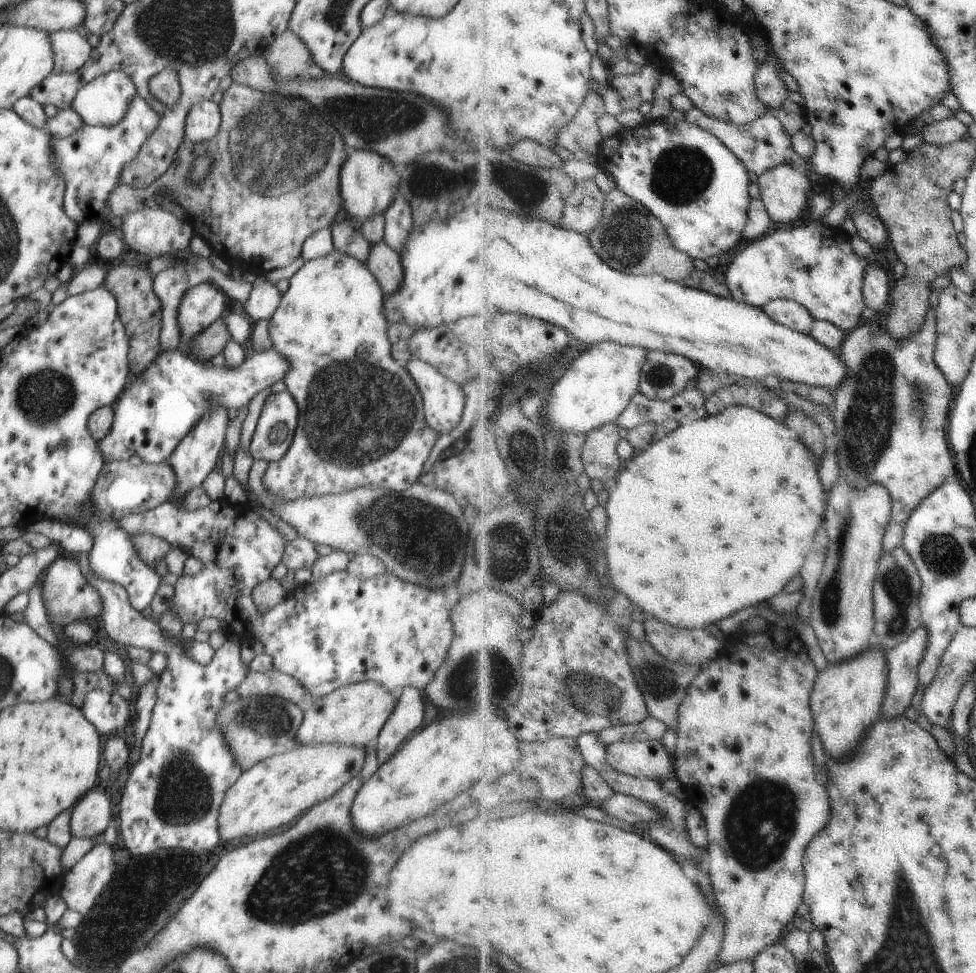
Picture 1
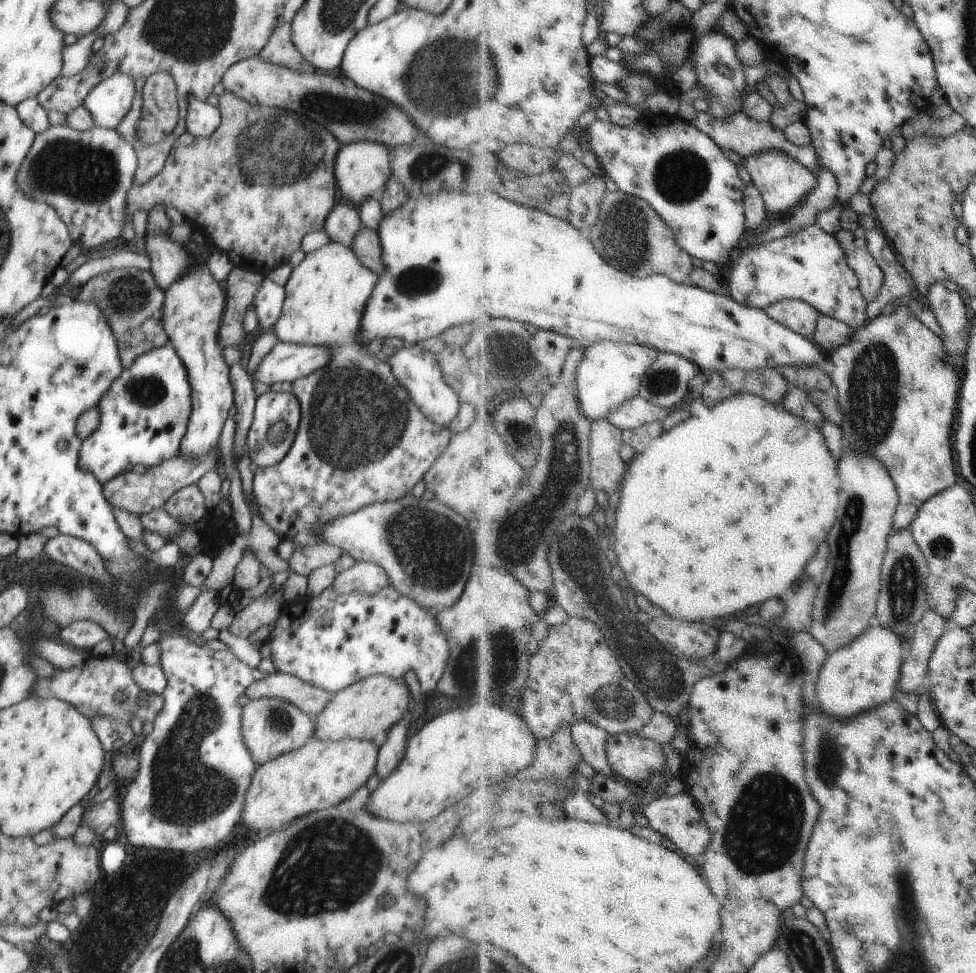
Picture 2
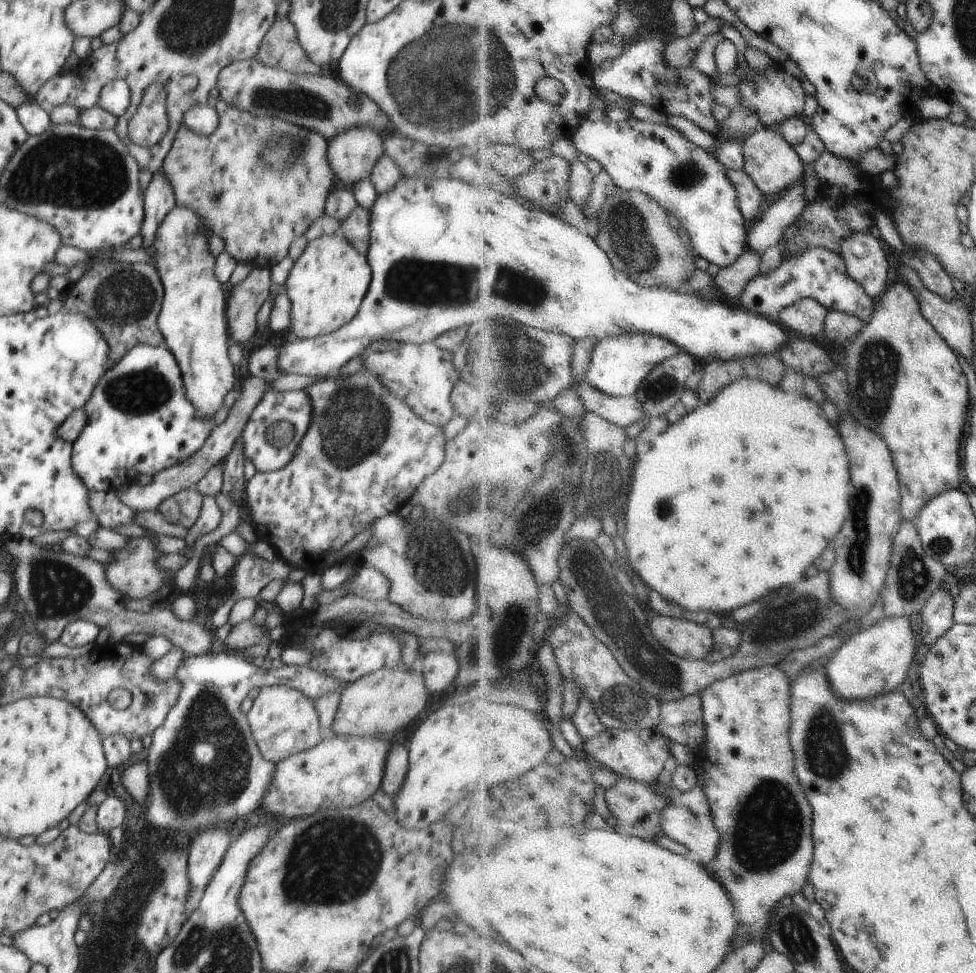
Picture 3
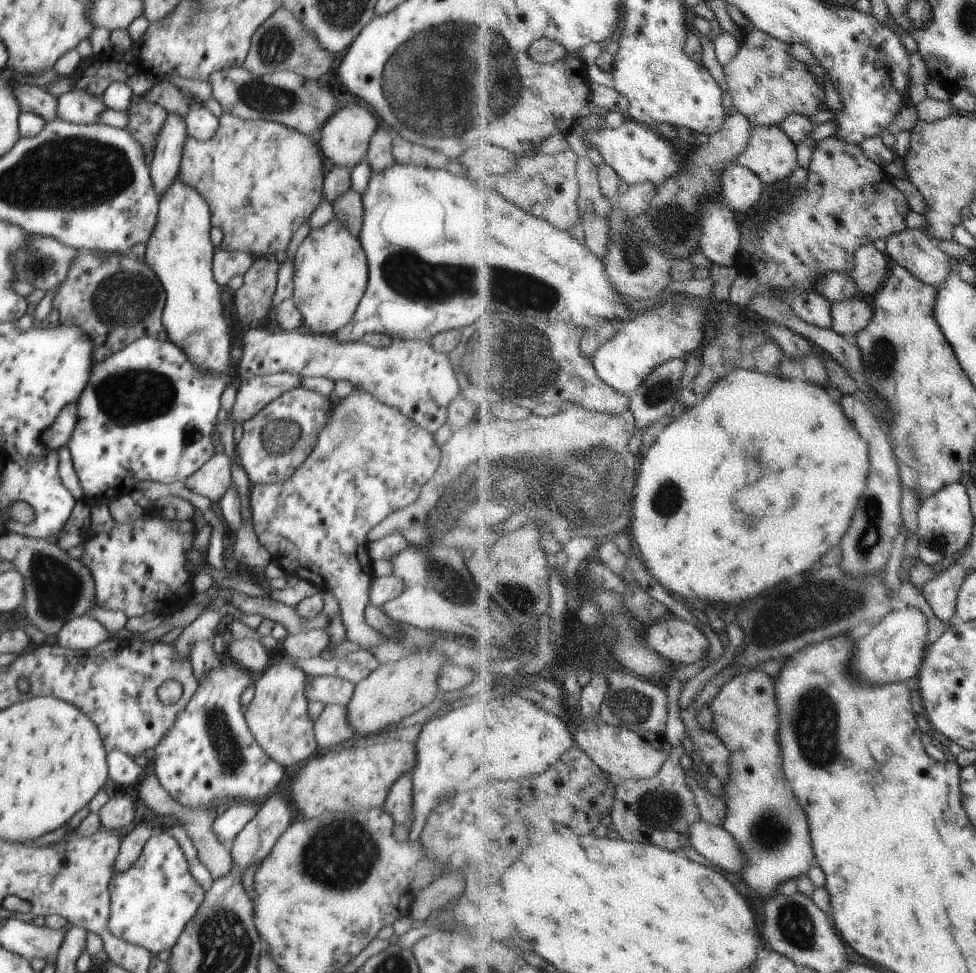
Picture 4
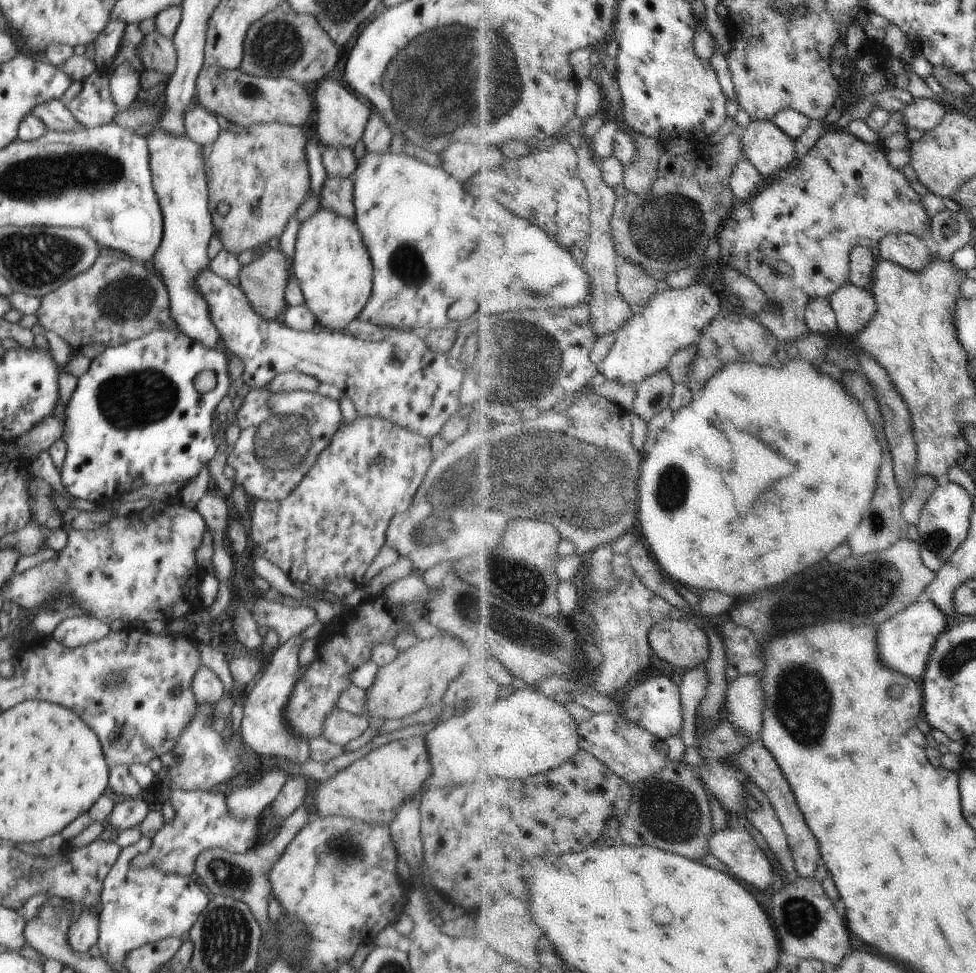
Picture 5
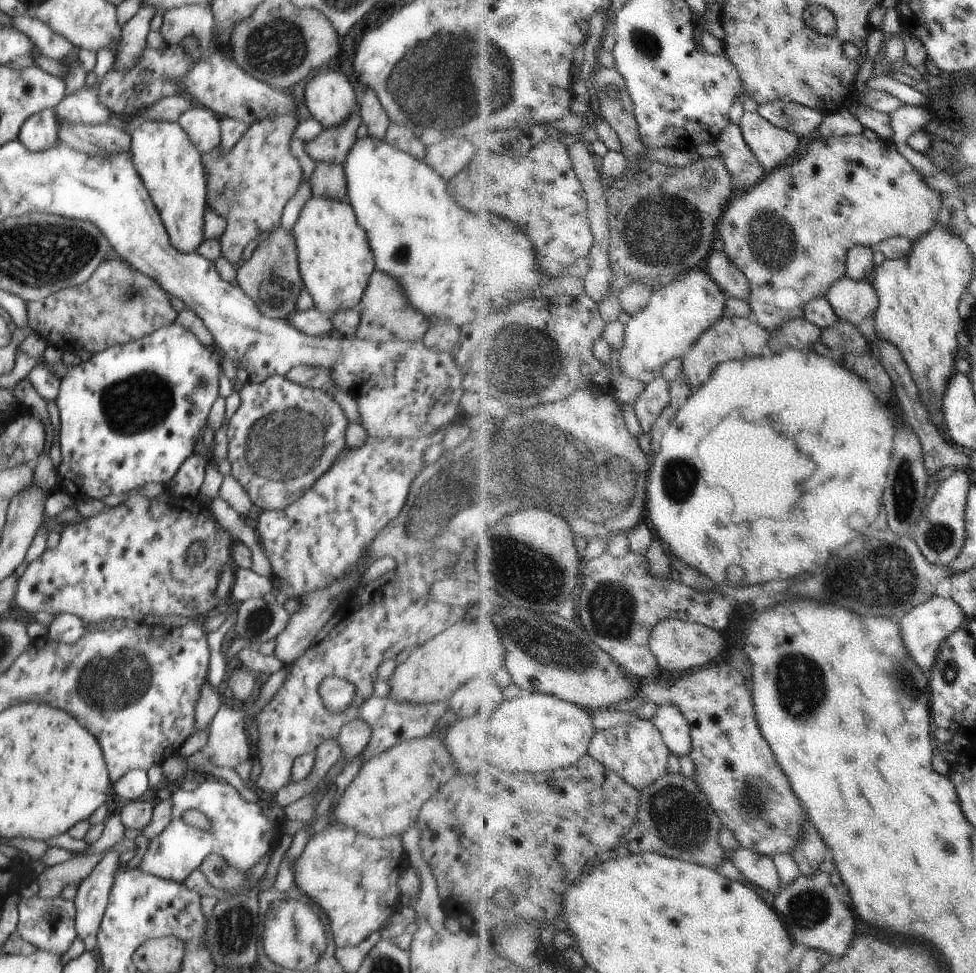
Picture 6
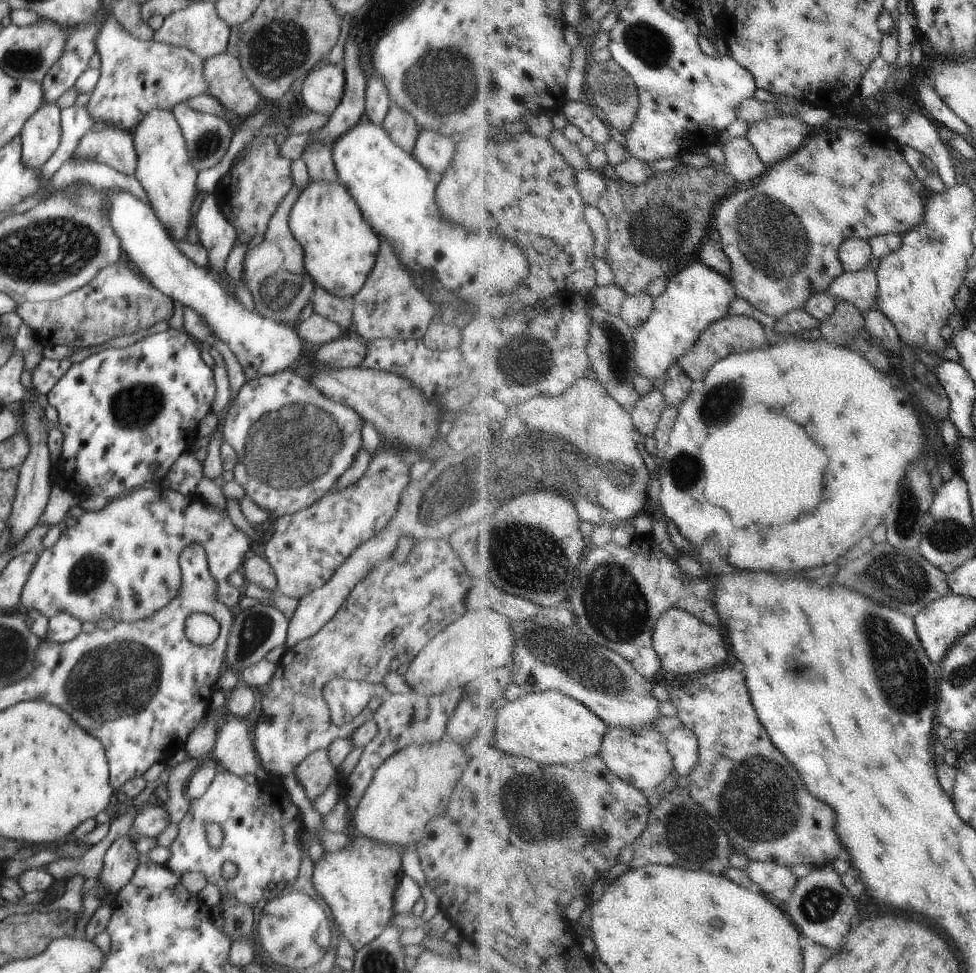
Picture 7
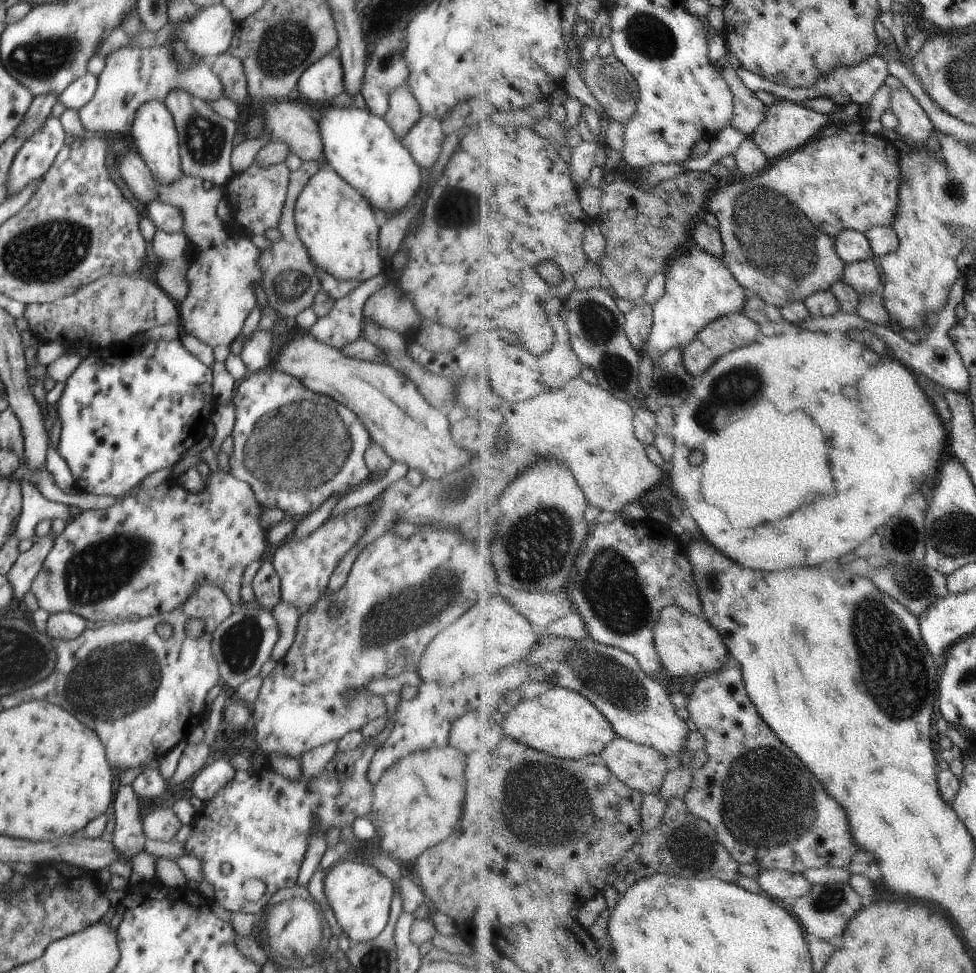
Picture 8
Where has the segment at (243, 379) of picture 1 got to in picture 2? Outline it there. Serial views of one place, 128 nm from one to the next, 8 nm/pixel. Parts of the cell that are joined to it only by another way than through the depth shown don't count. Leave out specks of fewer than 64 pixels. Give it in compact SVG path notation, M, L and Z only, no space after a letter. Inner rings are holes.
M168 341L165 346L140 354L134 360L134 364L128 370L124 369L114 380L110 390L98 402L98 410L100 410L100 424L93 434L82 441L80 467L93 472L100 485L103 486L118 474L132 470L136 464L142 464L148 469L177 457L180 442L187 432L192 414L192 388L185 363L178 356L174 346ZM279 341L258 364L252 380L262 382L273 389L283 382L294 382L330 362L332 354L324 346L306 346Z

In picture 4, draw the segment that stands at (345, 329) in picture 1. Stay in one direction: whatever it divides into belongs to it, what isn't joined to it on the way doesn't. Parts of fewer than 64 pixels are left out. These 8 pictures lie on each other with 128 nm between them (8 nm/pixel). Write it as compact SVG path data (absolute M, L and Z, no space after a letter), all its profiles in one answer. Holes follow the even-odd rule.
M334 218L308 233L298 246L293 263L291 299L302 313L304 329L316 334L334 335L352 320L367 287L369 266L359 238ZM352 390L350 396L345 400L339 400L335 396L335 392L329 396L333 402L333 410L328 416L328 420L324 430L319 432L315 447L311 450L308 458L297 468L295 473L282 483L270 483L269 485L250 485L250 506L254 523L255 533L260 544L270 553L271 560L278 566L281 566L287 575L297 576L300 580L304 579L314 586L319 587L322 591L330 591L334 598L338 601L340 614L343 624L347 630L346 639L354 644L358 644L360 649L365 651L372 650L374 646L382 644L387 640L387 636L380 630L372 628L365 619L365 608L369 603L369 588L372 581L371 558L368 556L368 536L371 530L380 524L389 514L394 511L406 508L412 504L419 495L420 489L428 480L436 476L435 472L438 468L441 448L438 447L433 440L433 433L418 426L411 418L403 415L398 409L382 404L377 398L370 393Z

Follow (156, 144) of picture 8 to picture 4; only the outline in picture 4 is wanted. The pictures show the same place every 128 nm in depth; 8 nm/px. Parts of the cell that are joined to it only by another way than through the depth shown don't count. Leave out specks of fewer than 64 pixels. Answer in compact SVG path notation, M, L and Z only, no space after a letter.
M180 176L171 182L159 200L157 223L146 245L145 263L157 274L165 288L165 307L161 316L168 340L172 341L201 370L211 375L233 375L230 366L231 342L230 326L224 318L221 286L214 280L213 258L215 256L210 239L211 208L192 185L180 180Z

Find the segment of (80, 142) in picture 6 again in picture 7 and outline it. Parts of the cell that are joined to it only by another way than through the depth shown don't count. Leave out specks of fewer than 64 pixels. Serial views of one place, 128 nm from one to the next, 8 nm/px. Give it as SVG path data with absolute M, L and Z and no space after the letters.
M106 125L98 132L88 131L78 143L74 160L94 160L114 167L125 175L135 176L137 152L132 132Z

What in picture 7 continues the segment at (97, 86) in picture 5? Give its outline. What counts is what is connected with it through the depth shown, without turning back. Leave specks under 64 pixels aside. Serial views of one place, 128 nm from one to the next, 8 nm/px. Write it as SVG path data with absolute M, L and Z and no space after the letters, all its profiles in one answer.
M76 105L61 110L61 141L54 154L39 170L39 177L49 181L64 162L75 153L80 139L92 128L94 121L84 107Z

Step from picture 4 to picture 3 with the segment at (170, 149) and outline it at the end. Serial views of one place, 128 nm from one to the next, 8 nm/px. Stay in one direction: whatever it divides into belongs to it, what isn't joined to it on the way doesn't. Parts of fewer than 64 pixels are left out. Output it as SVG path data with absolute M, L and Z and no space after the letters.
M161 168L152 175L143 196L145 217L139 232L143 236L142 247L152 244L158 230L157 226L165 217L165 214L174 208L175 204L175 192L171 180L163 173Z

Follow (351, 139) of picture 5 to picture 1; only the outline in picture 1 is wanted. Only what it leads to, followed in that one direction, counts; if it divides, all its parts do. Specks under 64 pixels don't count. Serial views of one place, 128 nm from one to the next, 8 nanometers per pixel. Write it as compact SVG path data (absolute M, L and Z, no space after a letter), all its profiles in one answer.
M372 149L349 150L348 158L340 170L341 200L346 209L347 218L364 223L378 214L384 214L398 196L400 182L401 177L394 170L393 164L378 152Z

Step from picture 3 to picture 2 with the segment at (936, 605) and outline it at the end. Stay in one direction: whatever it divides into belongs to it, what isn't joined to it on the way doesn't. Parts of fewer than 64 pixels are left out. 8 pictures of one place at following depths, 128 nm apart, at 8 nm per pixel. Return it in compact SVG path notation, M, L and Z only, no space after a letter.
M926 609L922 620L914 628L907 650L907 660L899 688L905 692L918 692L926 679L929 658L949 628L949 623L936 611Z

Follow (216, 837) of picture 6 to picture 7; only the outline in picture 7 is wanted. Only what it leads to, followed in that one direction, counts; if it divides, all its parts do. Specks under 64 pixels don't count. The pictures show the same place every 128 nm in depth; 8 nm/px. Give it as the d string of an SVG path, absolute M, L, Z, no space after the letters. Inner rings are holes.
M220 770L214 777L208 790L197 799L190 800L190 810L184 815L176 840L169 846L172 856L163 866L178 878L187 872L201 872L207 882L216 884L221 892L221 900L226 906L246 905L256 907L264 896L268 884L293 884L298 878L302 856L298 849L299 833L301 830L301 812L292 802L290 795L282 786L268 783L260 776L255 785L248 784L241 777ZM216 822L223 832L223 841L219 848L211 847L206 839L206 824ZM224 862L236 864L238 873L235 879L226 880L222 877L222 864Z

